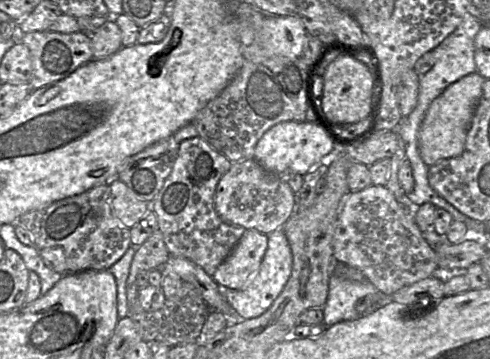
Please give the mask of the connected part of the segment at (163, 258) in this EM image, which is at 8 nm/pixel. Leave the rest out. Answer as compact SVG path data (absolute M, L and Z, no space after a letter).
M156 229L152 235L137 248L133 257L129 275L132 272L138 274L142 271L160 269L168 260L170 254L165 245L163 234Z

